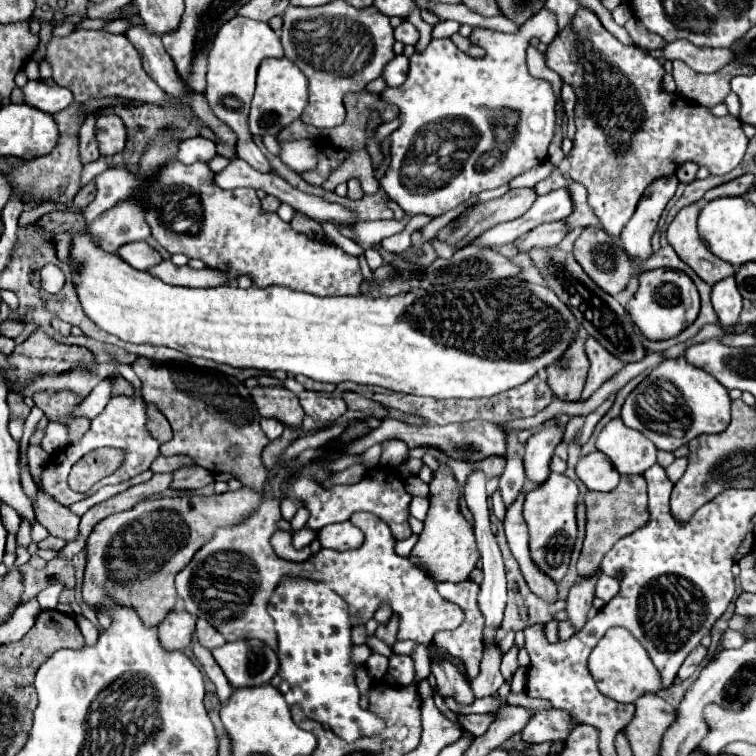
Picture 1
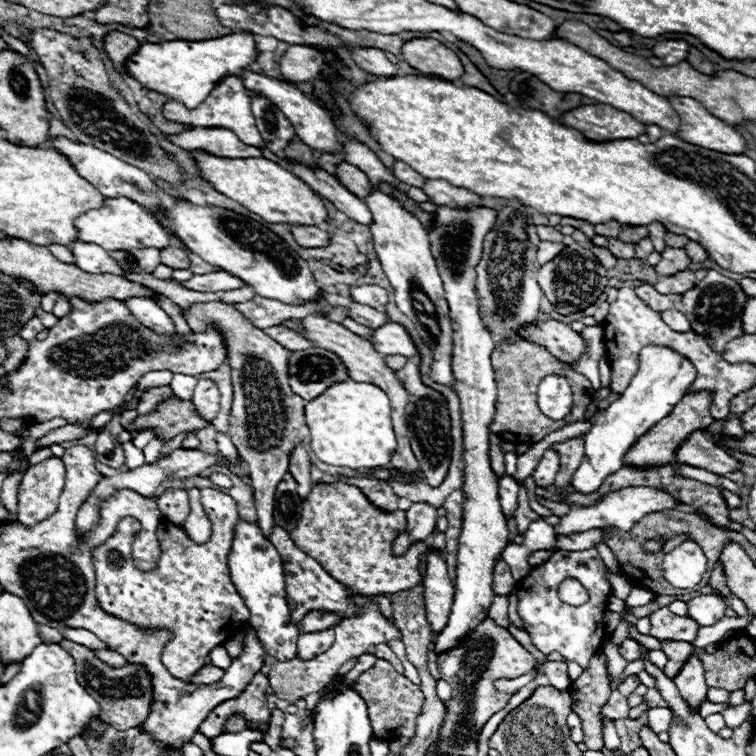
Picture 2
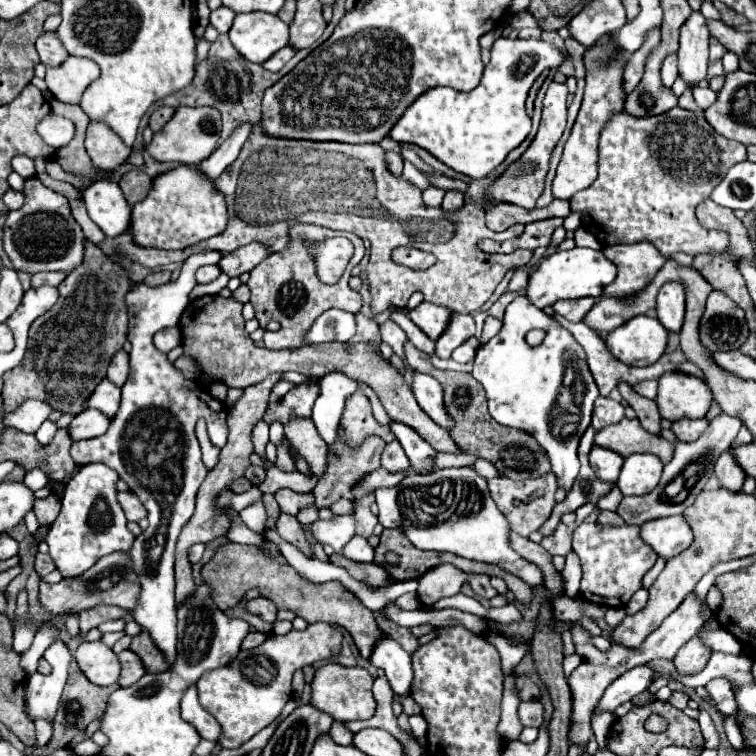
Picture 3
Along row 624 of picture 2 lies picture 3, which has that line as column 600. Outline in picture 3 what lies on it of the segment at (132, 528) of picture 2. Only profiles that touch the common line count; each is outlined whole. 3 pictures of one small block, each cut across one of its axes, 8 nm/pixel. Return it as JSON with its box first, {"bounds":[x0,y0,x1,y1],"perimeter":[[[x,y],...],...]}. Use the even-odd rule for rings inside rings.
{"bounds":[570,106,746,258],"perimeter":[[[680,106],[656,118],[628,118],[628,114],[616,112],[604,126],[600,136],[600,162],[598,178],[592,186],[576,192],[570,198],[570,208],[584,214],[582,228],[592,232],[602,246],[608,244],[632,244],[648,240],[666,258],[676,252],[686,252],[690,256],[698,254],[724,254],[730,246],[728,234],[720,230],[704,228],[696,218],[696,206],[710,196],[726,170],[734,164],[746,160],[746,146],[740,142],[726,140],[716,134],[702,114],[692,114]]]}

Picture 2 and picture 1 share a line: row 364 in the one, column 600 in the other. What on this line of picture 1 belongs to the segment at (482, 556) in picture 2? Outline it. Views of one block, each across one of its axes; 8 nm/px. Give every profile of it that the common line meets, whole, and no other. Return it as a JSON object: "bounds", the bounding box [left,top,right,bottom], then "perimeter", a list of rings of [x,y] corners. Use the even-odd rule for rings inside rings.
{"bounds":[576,450,620,492],"perimeter":[[[598,450],[580,458],[576,466],[576,476],[588,490],[596,492],[610,492],[618,486],[620,480],[620,474],[616,474],[612,462],[608,462],[608,458]]]}

